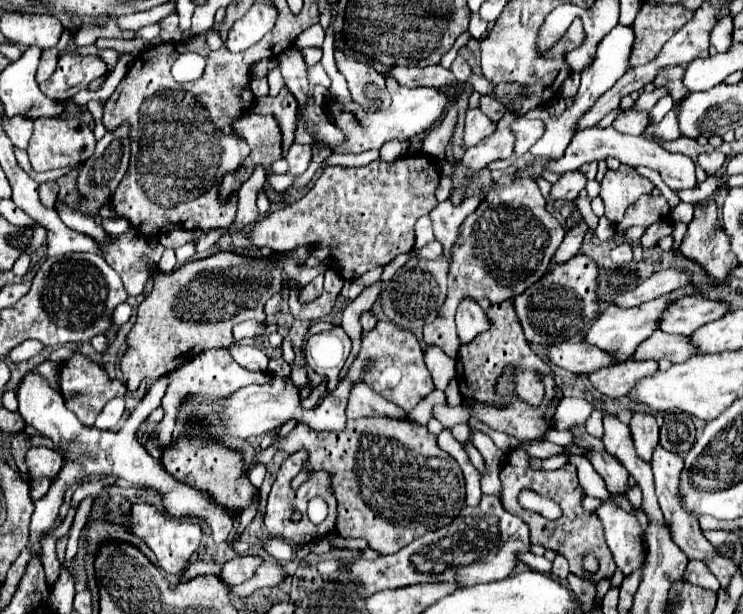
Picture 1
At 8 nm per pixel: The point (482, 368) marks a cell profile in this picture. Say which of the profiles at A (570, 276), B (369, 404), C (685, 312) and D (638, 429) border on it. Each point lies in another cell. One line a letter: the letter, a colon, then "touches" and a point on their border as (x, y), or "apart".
A: touches (519, 321)
B: apart
C: apart
D: apart

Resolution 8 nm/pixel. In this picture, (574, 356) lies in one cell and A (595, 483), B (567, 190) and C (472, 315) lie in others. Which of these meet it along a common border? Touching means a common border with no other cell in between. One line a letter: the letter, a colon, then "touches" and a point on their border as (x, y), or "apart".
A: apart
B: apart
C: apart

